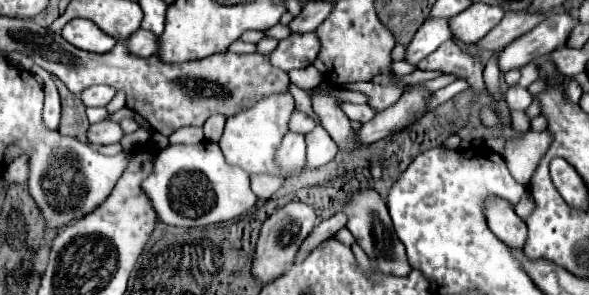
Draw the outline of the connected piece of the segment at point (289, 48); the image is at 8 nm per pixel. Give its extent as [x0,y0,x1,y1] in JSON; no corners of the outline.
[270,33,320,71]

